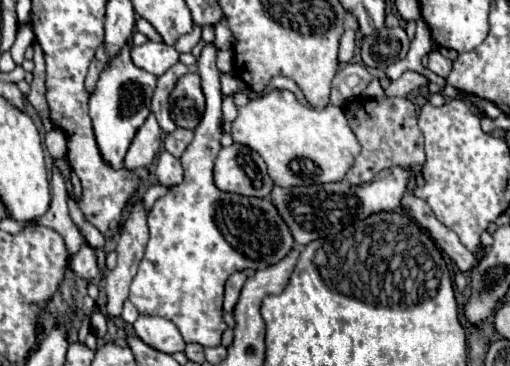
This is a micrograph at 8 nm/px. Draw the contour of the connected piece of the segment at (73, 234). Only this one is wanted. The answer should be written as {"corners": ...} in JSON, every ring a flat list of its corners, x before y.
{"corners":[[52,170,52,204,48,212,42,218,38,218,34,224,42,224,46,228,56,230,66,240,66,248,70,256,82,246,82,234,72,222,66,208,66,184,58,170]]}

